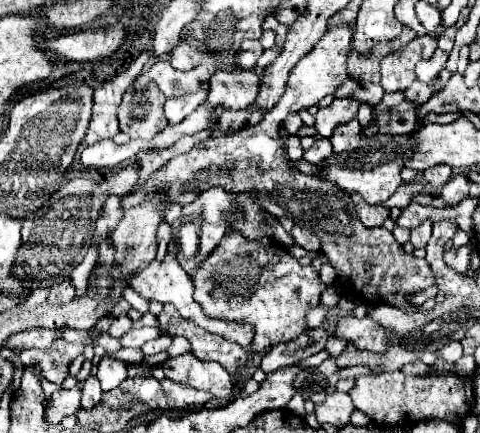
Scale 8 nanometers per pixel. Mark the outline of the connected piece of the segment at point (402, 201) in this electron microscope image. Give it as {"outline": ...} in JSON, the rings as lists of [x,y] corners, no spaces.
{"outline":[[[409,182],[409,184],[403,184],[403,188],[399,188],[399,192],[395,192],[395,196],[391,196],[389,200],[383,202],[385,208],[407,208],[411,204],[411,198],[413,194],[417,192],[427,192],[429,188],[423,186],[423,184],[417,184],[417,182]]]}

